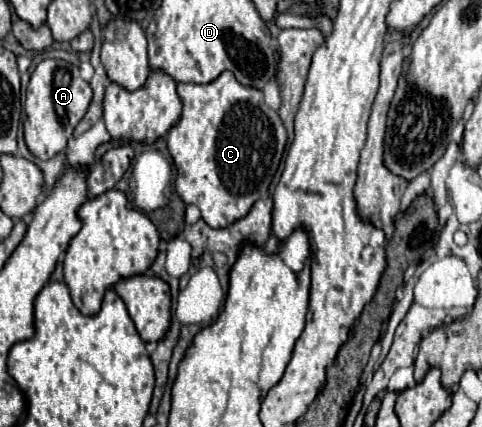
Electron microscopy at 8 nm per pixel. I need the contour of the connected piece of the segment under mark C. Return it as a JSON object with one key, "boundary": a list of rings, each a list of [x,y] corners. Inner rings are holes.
{"boundary":[[[224,71],[216,81],[208,85],[186,85],[178,83],[178,95],[182,99],[182,117],[170,129],[166,145],[178,169],[176,193],[186,205],[198,205],[202,219],[214,229],[224,229],[240,217],[248,215],[248,209],[260,199],[268,197],[268,187],[274,173],[278,171],[284,147],[286,147],[286,127],[282,125],[278,113],[264,103],[264,93],[252,87],[240,85],[230,71]]]}

